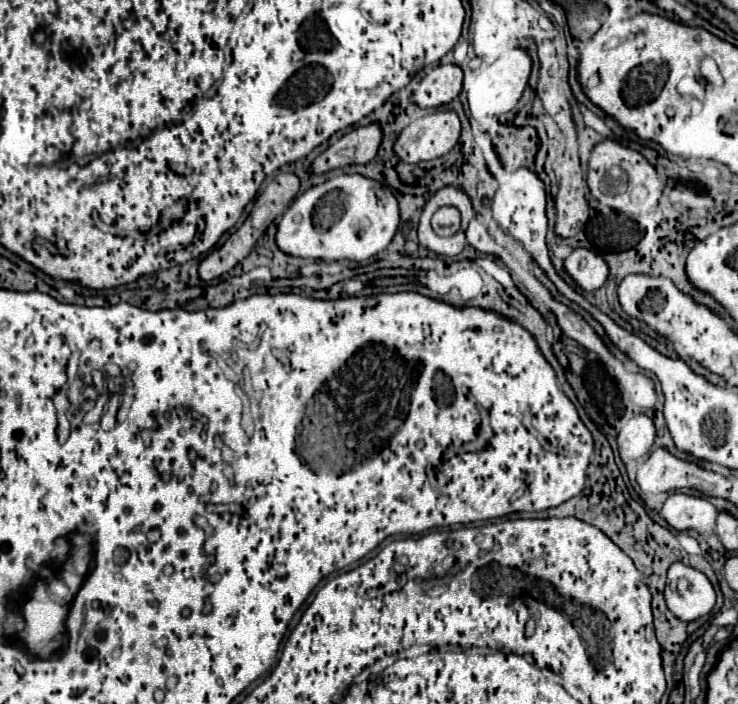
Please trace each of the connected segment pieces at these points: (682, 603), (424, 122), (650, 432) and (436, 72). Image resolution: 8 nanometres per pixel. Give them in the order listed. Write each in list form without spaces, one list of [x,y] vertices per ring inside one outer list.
[[[675,562],[667,578],[665,602],[679,620],[691,622],[713,610],[715,590],[703,572]]]
[[[437,110],[411,122],[397,138],[393,152],[407,164],[419,164],[425,160],[447,154],[459,140],[461,122],[455,112]]]
[[[639,414],[631,418],[623,430],[617,434],[617,446],[619,446],[619,456],[623,462],[627,460],[637,460],[645,454],[649,454],[651,446],[655,440],[655,426],[653,420],[645,414]]]
[[[441,64],[433,68],[411,94],[411,102],[419,108],[437,110],[459,96],[463,86],[463,72],[455,64]]]

